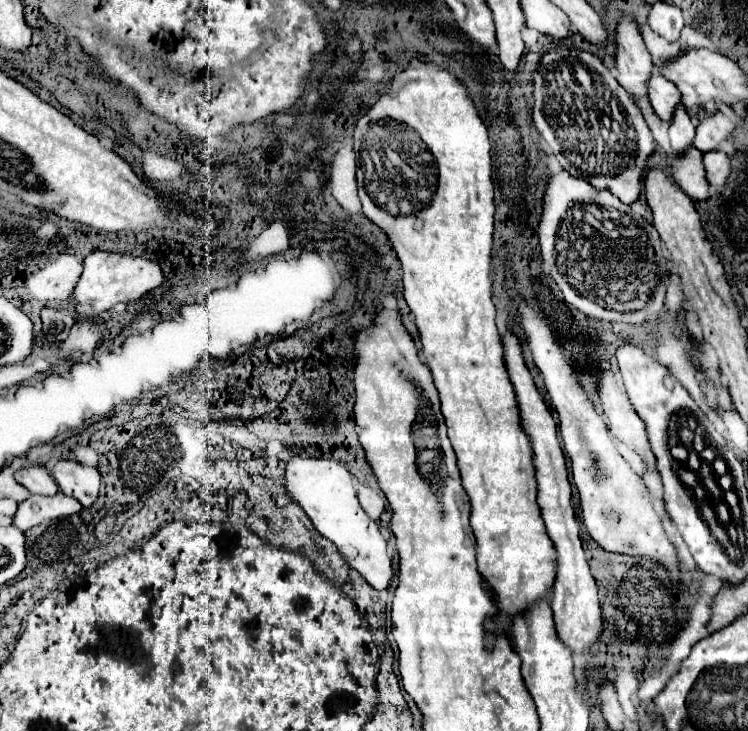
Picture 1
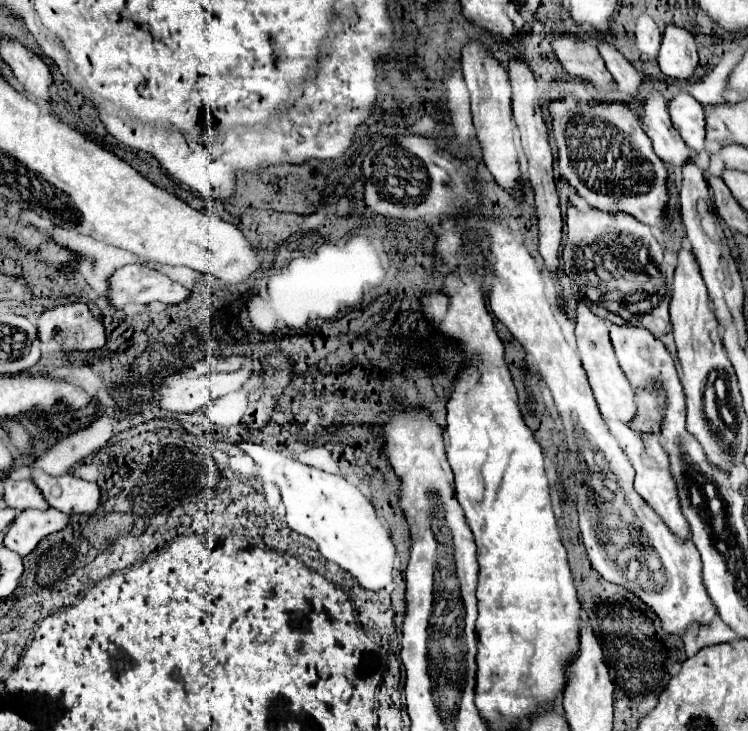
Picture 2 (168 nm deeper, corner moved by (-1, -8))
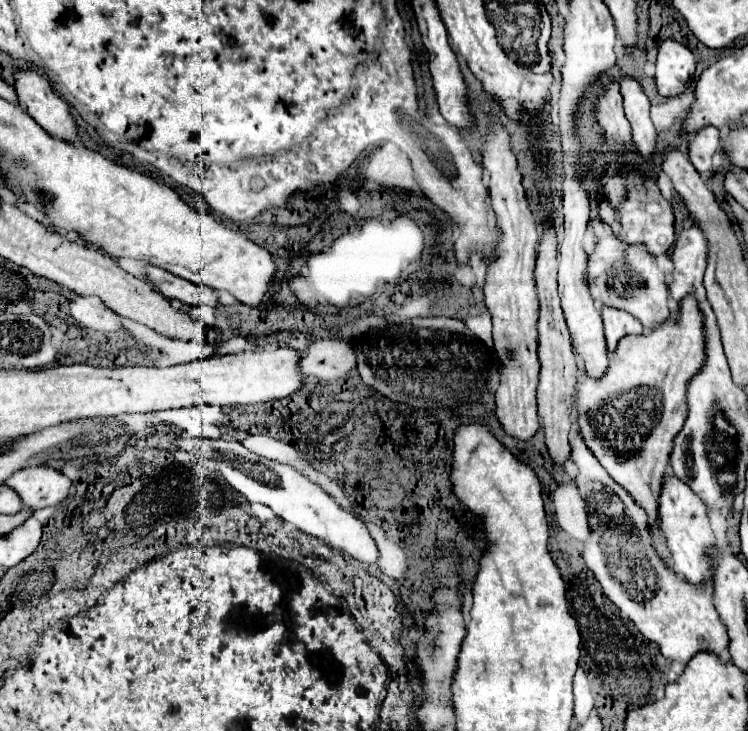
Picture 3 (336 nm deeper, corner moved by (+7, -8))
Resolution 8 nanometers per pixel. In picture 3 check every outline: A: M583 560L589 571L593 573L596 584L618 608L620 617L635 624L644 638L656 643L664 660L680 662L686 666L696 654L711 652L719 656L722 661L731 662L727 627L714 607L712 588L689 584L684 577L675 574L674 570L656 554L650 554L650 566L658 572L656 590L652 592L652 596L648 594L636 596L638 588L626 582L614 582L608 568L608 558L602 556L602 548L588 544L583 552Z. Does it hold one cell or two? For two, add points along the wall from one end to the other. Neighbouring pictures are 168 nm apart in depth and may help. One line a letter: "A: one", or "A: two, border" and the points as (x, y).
A: one

